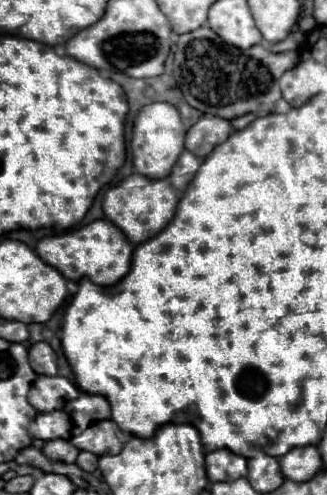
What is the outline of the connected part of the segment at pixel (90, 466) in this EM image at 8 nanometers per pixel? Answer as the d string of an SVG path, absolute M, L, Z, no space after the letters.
M81 452L79 456L77 456L77 466L79 468L83 468L85 472L95 472L95 468L97 468L97 456L93 454L93 452Z

